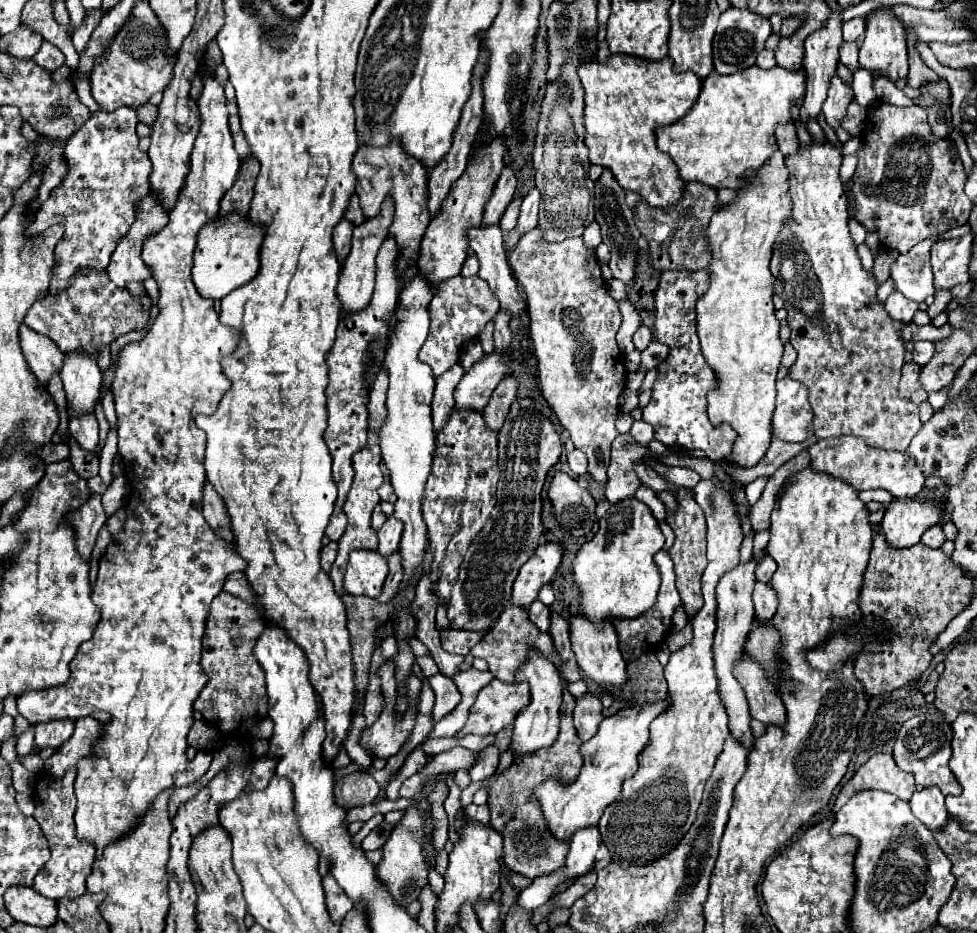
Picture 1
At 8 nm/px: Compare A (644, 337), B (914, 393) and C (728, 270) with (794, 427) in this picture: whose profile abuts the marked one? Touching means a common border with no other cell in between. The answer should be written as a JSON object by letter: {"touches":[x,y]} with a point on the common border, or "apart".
{"A":"apart","B":"apart","C":{"touches":[774,408]}}

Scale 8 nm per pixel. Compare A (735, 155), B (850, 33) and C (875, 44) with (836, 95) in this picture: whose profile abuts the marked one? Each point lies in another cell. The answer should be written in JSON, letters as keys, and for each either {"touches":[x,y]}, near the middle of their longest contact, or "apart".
{"A":"apart","B":"apart","C":"apart"}

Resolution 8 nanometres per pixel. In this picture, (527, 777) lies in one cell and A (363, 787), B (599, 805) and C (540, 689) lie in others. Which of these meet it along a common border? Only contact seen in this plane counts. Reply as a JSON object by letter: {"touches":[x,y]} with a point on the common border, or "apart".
{"A":"apart","B":{"touches":[564,783]},"C":{"touches":[559,724]}}

